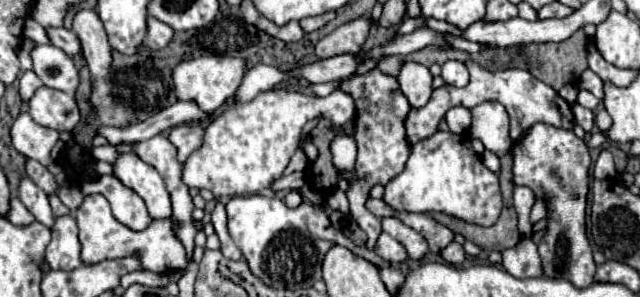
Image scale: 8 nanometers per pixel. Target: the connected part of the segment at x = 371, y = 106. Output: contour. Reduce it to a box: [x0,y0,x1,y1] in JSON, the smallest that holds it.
[340,67,412,249]

